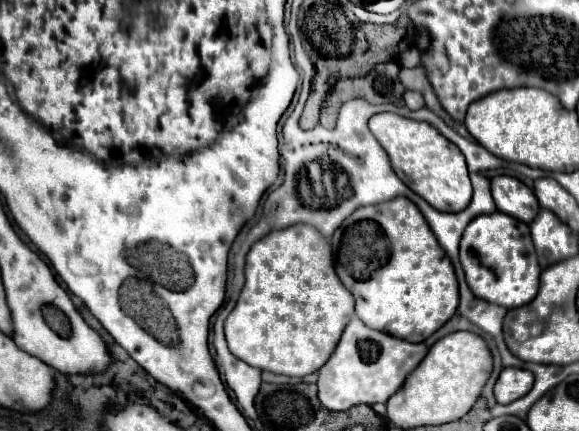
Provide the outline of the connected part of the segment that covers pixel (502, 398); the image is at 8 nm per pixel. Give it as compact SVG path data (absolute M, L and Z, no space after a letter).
M504 368L496 386L494 396L498 404L510 404L530 392L530 386L534 384L534 376L528 370L520 368Z

